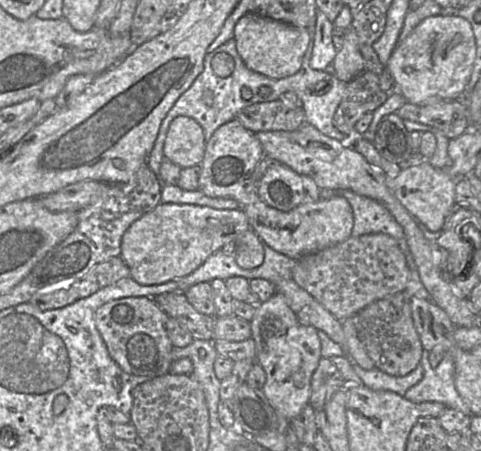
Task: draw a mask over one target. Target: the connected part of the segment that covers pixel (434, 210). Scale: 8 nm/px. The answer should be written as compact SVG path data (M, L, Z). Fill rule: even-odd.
M428 160L418 165L402 169L396 177L385 176L388 189L404 208L430 231L439 231L455 204L455 186L457 179L446 169L433 167Z

